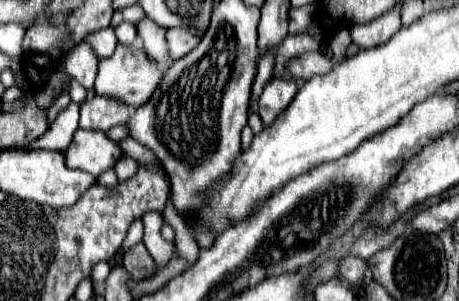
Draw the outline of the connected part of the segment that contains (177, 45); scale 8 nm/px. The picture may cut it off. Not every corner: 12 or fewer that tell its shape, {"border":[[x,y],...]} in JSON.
{"border":[[190,28],[166,30],[172,60],[186,56],[200,40]]}

